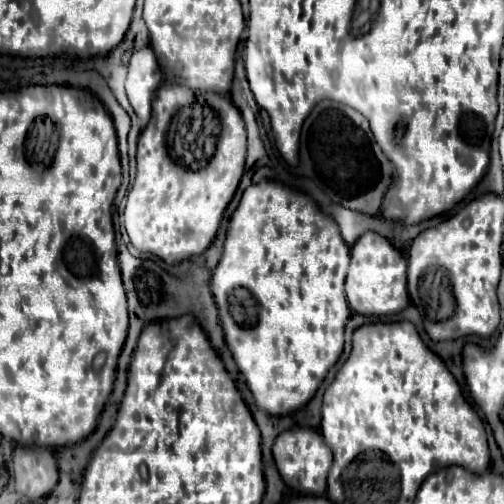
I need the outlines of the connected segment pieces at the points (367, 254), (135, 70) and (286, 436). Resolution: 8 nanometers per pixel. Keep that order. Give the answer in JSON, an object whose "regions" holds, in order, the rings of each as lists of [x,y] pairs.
{"regions":[[[[367,231],[351,249],[351,263],[345,279],[347,303],[361,315],[393,315],[409,305],[407,293],[407,259],[393,247],[389,239],[375,231]]],[[[149,45],[141,47],[131,55],[125,89],[127,89],[129,103],[135,109],[135,115],[141,119],[141,127],[145,127],[151,117],[153,93],[161,85],[161,79],[163,79],[161,69]]],[[[293,427],[283,431],[273,445],[273,457],[277,463],[277,469],[283,477],[283,481],[303,493],[303,495],[325,495],[327,489],[327,473],[333,463],[333,453],[329,453],[329,447],[325,445],[321,433],[317,429],[309,427]]]]}

